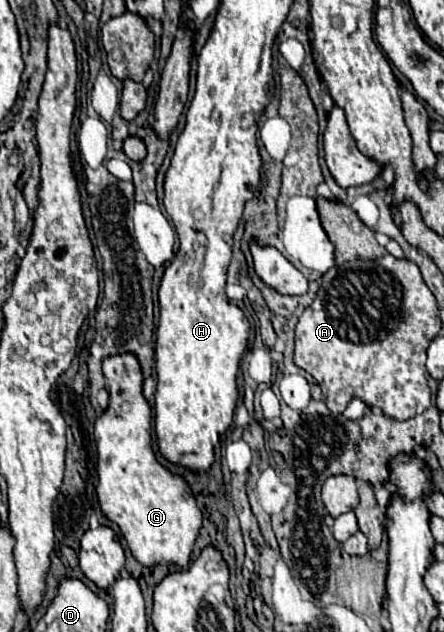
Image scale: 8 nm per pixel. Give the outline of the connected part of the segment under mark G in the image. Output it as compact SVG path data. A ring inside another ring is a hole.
M120 354L116 358L106 358L102 364L106 388L110 394L110 406L94 424L94 438L98 450L98 502L104 516L118 524L132 556L146 568L154 568L158 564L176 564L186 568L192 556L192 546L198 538L198 530L202 526L202 512L196 506L192 490L180 478L168 472L164 466L156 462L152 452L152 412L148 402L142 396L142 372L140 364L132 354Z

